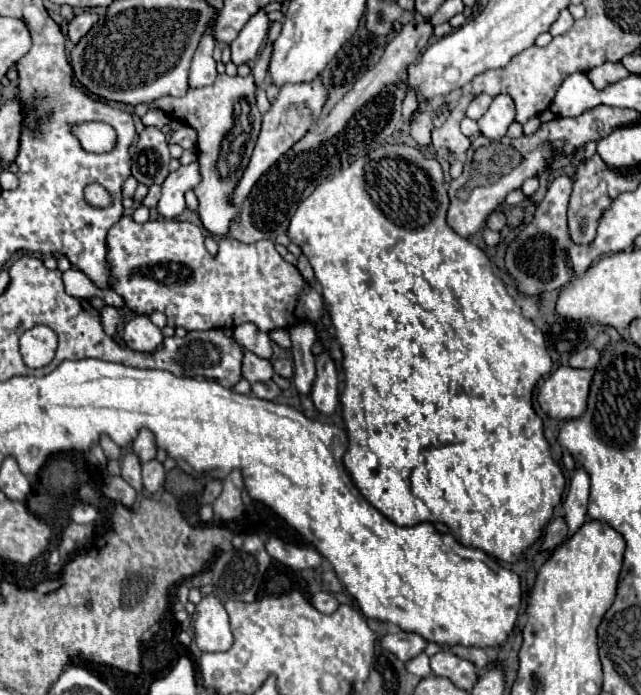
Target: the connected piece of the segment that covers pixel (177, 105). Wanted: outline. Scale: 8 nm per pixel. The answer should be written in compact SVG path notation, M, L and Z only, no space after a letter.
M226 73L202 89L190 89L184 97L162 97L148 105L148 109L162 109L170 117L184 121L186 125L198 131L198 165L202 181L196 185L198 215L204 227L216 237L226 237L230 221L236 217L236 211L228 205L228 195L236 187L240 173L246 169L246 163L252 155L256 137L260 133L262 115L254 99L254 79L248 77L228 77Z

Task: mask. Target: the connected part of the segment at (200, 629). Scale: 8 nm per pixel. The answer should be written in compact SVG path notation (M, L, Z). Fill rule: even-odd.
M214 595L202 597L196 605L196 613L192 615L192 633L202 653L228 651L232 647L228 613Z

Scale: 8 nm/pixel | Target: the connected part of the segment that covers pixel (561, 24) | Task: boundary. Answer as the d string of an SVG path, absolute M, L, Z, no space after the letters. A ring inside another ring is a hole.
M562 9L560 11L560 15L558 15L558 19L552 23L552 27L550 27L550 35L552 37L556 37L556 35L562 35L562 33L566 33L570 27L572 27L572 23L574 23L574 17L570 15L570 11L568 9Z

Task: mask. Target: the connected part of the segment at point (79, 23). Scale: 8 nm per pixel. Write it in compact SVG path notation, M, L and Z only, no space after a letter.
M88 11L76 15L76 17L68 23L68 39L70 39L72 43L78 43L78 41L90 31L90 27L92 27L96 21L98 21L98 15L88 13Z

